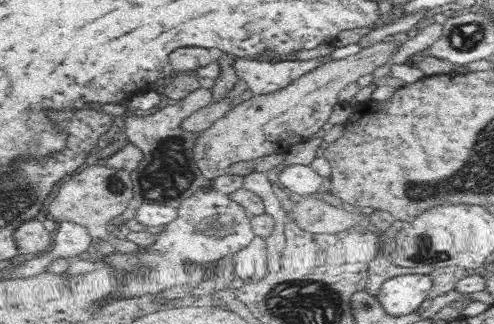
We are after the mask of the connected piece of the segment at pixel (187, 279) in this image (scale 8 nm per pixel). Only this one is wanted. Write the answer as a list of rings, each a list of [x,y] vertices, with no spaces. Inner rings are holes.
[[[227,173],[223,177],[218,177],[216,180],[210,181],[206,187],[194,193],[194,195],[191,195],[179,205],[176,221],[169,223],[164,228],[164,233],[160,235],[160,239],[156,236],[154,243],[148,246],[148,249],[146,249],[144,253],[136,255],[120,253],[108,255],[108,257],[106,257],[105,264],[116,266],[118,270],[122,270],[122,272],[126,274],[126,281],[124,281],[124,285],[122,285],[122,287],[118,287],[118,291],[116,291],[114,296],[139,296],[145,293],[157,294],[176,284],[190,287],[204,279],[204,275],[209,274],[202,273],[200,269],[194,269],[194,273],[188,273],[188,271],[184,271],[184,269],[176,269],[176,267],[180,267],[180,265],[182,265],[182,261],[184,261],[184,259],[194,261],[194,265],[196,265],[196,263],[210,263],[210,261],[216,261],[216,259],[220,260],[222,258],[231,257],[233,254],[245,249],[255,236],[254,232],[252,232],[252,228],[250,227],[250,215],[240,204],[230,198],[230,193],[243,188],[243,181],[244,177],[242,177],[241,173]],[[222,211],[224,211],[224,213],[232,213],[232,215],[234,215],[234,233],[232,233],[232,235],[206,237],[204,232],[198,231],[198,223],[200,223],[200,219],[206,219],[206,215],[210,215],[210,213],[222,213]]]

